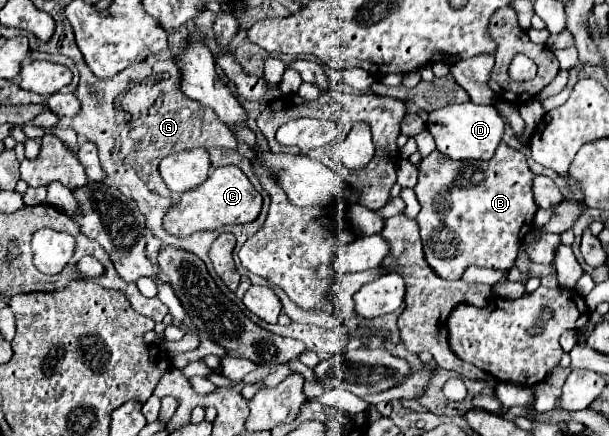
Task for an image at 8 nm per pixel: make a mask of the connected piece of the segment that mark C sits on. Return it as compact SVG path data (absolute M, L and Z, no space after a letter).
M227 165L227 167L217 167L213 169L213 173L207 177L205 183L201 183L199 187L185 191L179 199L179 203L175 203L171 207L171 211L165 217L165 229L173 235L185 237L191 235L195 231L203 231L203 229L219 229L223 225L237 225L237 223L249 223L253 221L259 211L261 211L261 195L259 191L251 185L251 181L245 177L245 173L235 167L235 165Z

